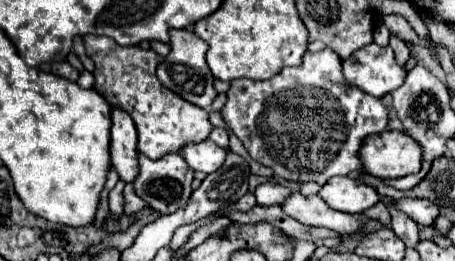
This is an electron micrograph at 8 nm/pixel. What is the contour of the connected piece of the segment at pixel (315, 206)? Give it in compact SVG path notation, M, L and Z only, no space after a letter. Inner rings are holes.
M294 192L282 202L282 210L284 210L284 214L292 216L294 220L298 220L306 226L322 226L322 228L336 230L340 234L356 232L360 228L360 220L356 216L330 208L318 196L306 198L300 192Z

